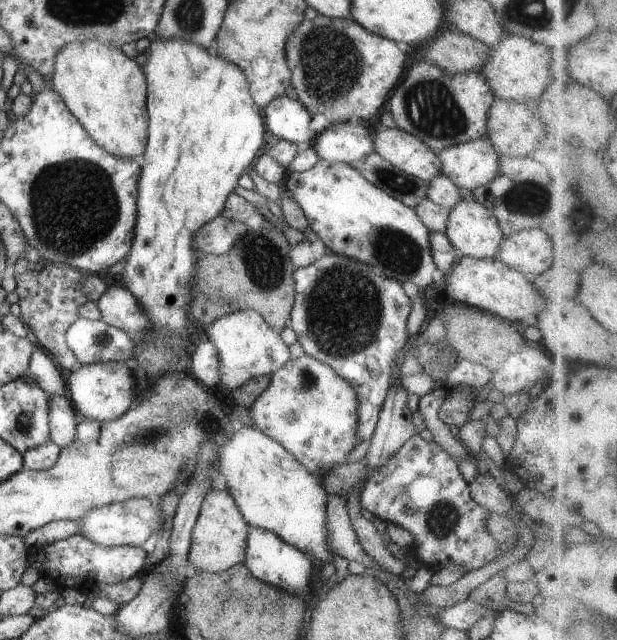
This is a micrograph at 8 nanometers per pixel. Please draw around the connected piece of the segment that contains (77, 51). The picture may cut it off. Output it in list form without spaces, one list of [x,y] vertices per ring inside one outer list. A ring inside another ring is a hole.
[[[83,40],[70,42],[59,50],[55,58],[55,66],[51,88],[61,96],[71,114],[77,118],[81,126],[89,133],[93,142],[107,150],[117,158],[136,159],[140,161],[145,154],[147,144],[147,80],[143,67],[135,62],[135,58],[125,56],[120,48],[99,40]]]

